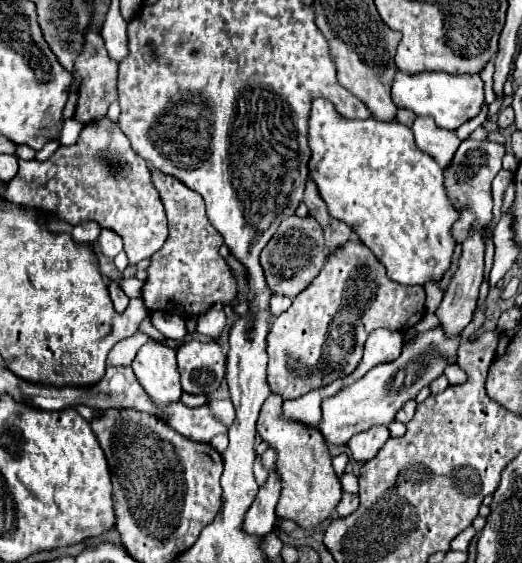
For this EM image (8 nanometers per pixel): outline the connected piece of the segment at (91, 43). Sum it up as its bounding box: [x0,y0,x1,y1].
[72,30,118,124]

